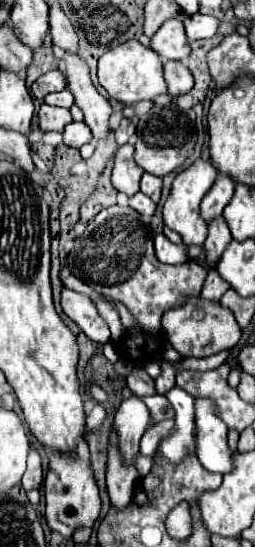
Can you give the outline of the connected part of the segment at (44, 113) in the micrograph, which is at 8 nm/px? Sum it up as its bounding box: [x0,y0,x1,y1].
[37,104,73,132]

